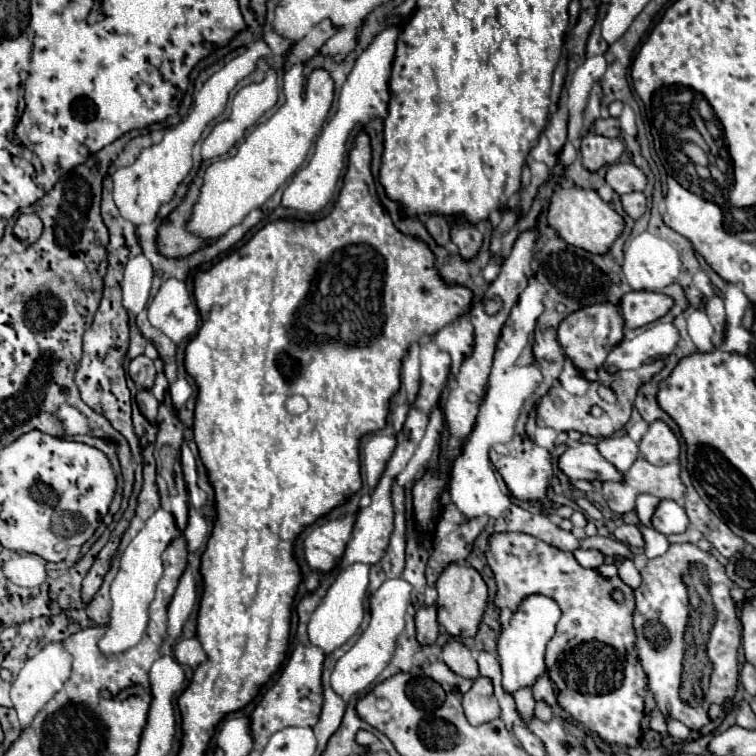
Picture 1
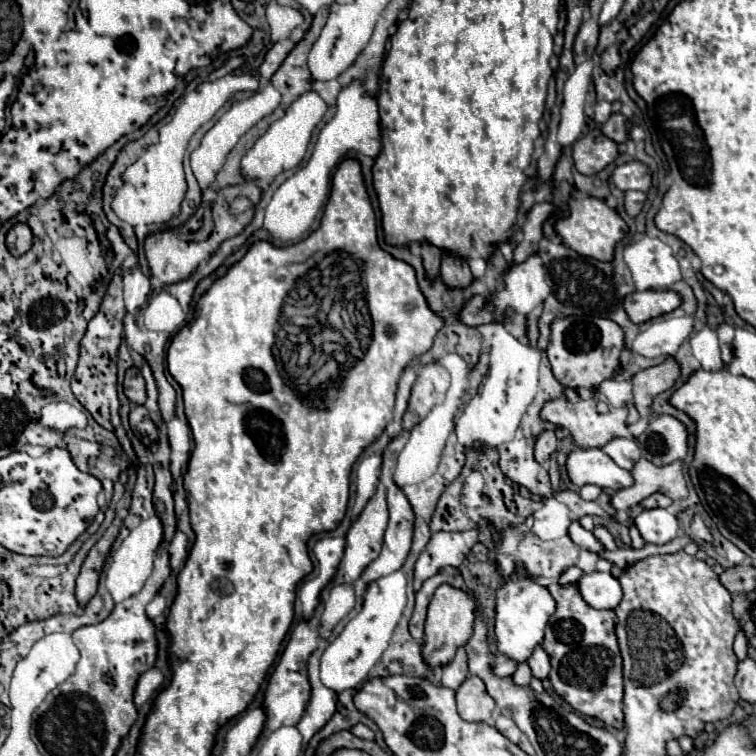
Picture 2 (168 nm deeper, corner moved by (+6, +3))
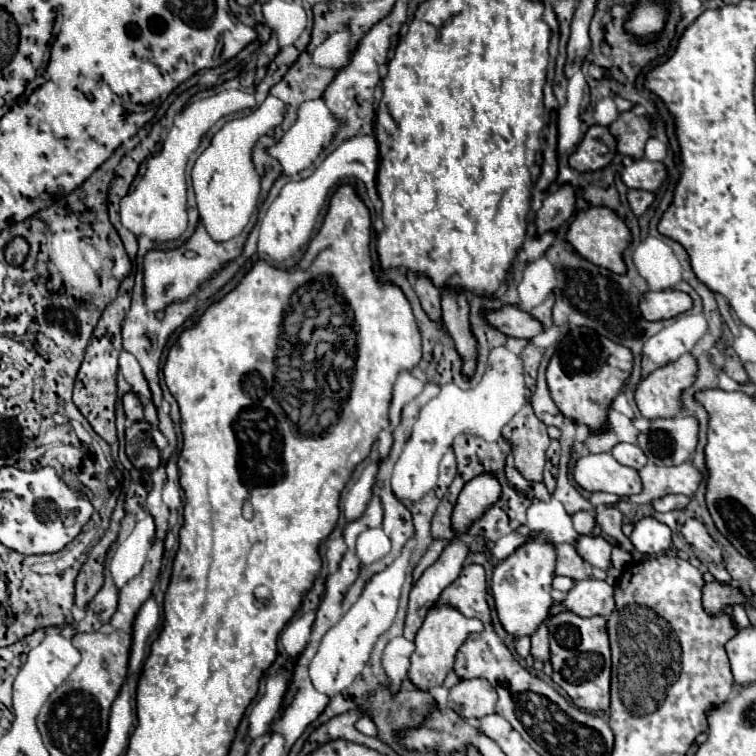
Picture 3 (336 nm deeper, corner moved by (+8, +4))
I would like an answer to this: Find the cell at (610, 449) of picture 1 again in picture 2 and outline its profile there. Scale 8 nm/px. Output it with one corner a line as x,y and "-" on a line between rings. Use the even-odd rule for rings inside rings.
613,438
609,444
603,446
603,452
613,458
613,462
625,470
631,470
635,462
641,458
641,450
635,440
631,438

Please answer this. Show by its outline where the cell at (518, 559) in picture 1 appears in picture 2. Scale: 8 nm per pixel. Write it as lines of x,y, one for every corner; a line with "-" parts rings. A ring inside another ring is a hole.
551,584
549,592
557,600
557,610
549,620
549,630
545,630
543,648
551,658
549,680
555,692
577,712
623,728
623,670
615,638
615,612
587,606
575,584

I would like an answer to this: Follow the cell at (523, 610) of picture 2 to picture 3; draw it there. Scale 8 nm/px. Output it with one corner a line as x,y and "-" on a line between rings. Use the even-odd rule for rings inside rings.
529,541
495,567
491,579
495,609
503,629
515,639
531,637
539,629
539,625
549,617
549,609
553,605
551,597
553,569
555,549
549,541

